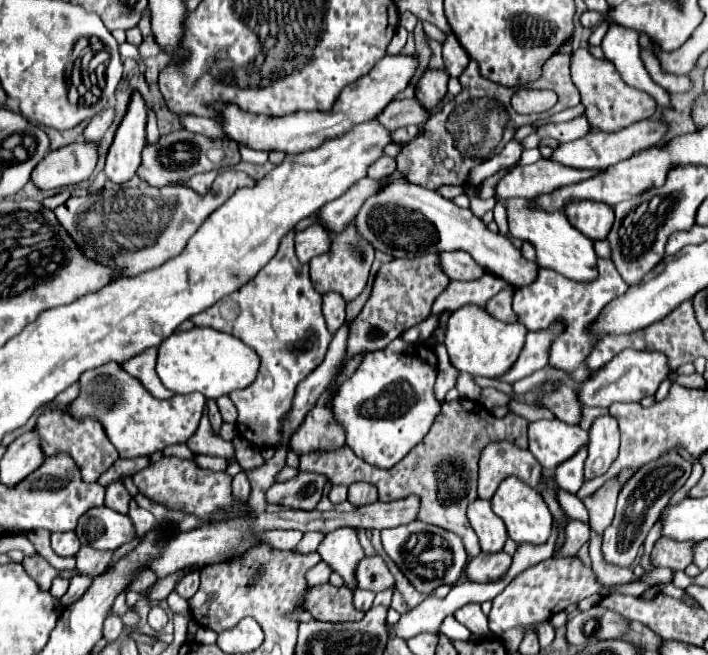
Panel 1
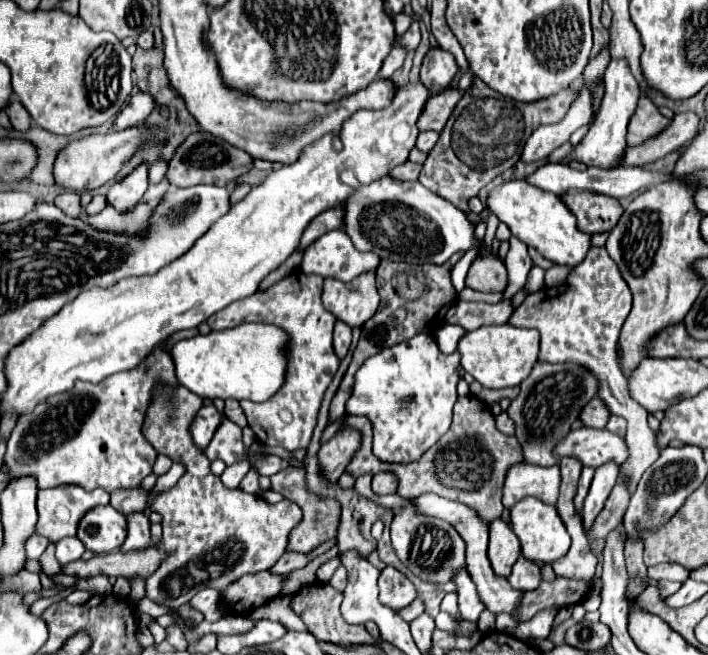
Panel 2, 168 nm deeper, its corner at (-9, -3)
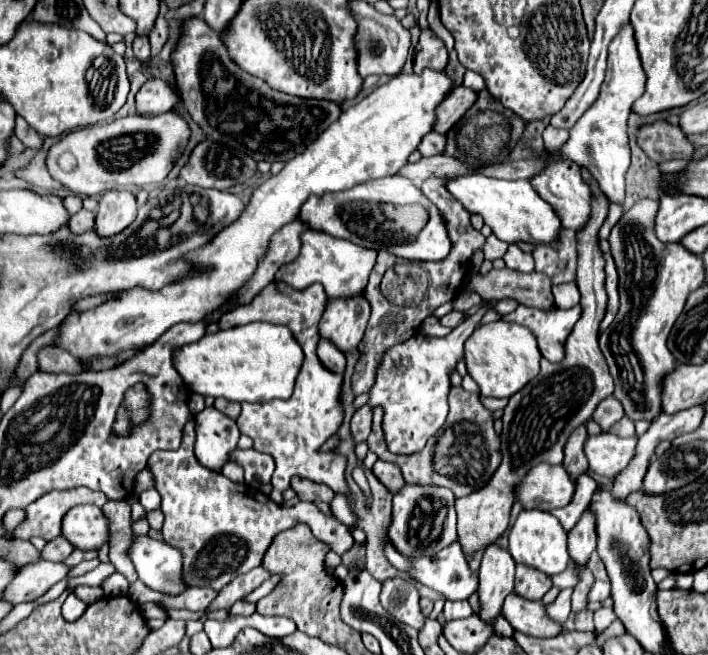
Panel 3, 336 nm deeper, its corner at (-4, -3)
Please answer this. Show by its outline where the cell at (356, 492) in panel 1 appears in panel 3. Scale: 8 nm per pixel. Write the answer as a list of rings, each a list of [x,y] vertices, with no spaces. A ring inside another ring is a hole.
[[[378,460],[372,470],[374,470],[374,474],[380,478],[380,482],[382,482],[392,494],[396,494],[396,490],[400,490],[400,488],[406,484],[404,478],[402,478],[402,470],[400,470],[396,464],[392,464],[392,462]]]

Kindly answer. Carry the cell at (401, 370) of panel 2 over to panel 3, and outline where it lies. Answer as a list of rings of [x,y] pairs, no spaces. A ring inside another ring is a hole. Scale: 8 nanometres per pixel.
[[[486,302],[476,314],[466,318],[458,328],[454,328],[444,338],[416,334],[408,342],[394,346],[384,354],[382,368],[376,376],[376,384],[370,390],[370,406],[384,408],[384,436],[388,450],[394,454],[412,454],[426,446],[428,438],[440,430],[448,414],[448,390],[450,390],[450,372],[456,368],[456,362],[464,356],[464,342],[476,330],[482,316],[494,306]]]

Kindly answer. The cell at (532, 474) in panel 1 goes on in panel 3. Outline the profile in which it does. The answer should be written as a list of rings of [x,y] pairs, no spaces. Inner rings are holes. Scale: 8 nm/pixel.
[[[538,464],[532,472],[528,472],[524,484],[520,484],[518,490],[518,502],[524,504],[524,508],[538,508],[538,510],[552,510],[552,508],[562,508],[566,504],[570,504],[572,496],[576,490],[576,482],[568,476],[566,468],[562,464],[552,466],[552,464]]]

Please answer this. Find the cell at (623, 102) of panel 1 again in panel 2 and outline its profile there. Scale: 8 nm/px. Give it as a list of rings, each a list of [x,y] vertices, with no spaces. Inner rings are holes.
[[[641,94],[637,110],[635,110],[633,118],[629,120],[627,144],[635,146],[635,144],[645,142],[647,138],[659,134],[667,124],[669,124],[669,118],[659,114],[657,106],[645,94]]]

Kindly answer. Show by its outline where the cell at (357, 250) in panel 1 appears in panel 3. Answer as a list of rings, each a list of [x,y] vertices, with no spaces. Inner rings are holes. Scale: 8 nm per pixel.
[[[364,296],[348,298],[348,302],[328,302],[328,310],[318,326],[318,334],[330,340],[340,352],[356,350],[364,338],[370,318],[370,306]]]

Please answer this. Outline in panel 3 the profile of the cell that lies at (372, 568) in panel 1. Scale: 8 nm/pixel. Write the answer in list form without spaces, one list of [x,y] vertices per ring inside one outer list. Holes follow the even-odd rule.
[[[392,578],[382,584],[380,602],[386,608],[386,612],[394,616],[396,620],[400,620],[402,624],[408,624],[416,630],[420,630],[426,620],[426,616],[420,610],[418,600],[420,600],[418,590],[414,588],[410,580]]]

